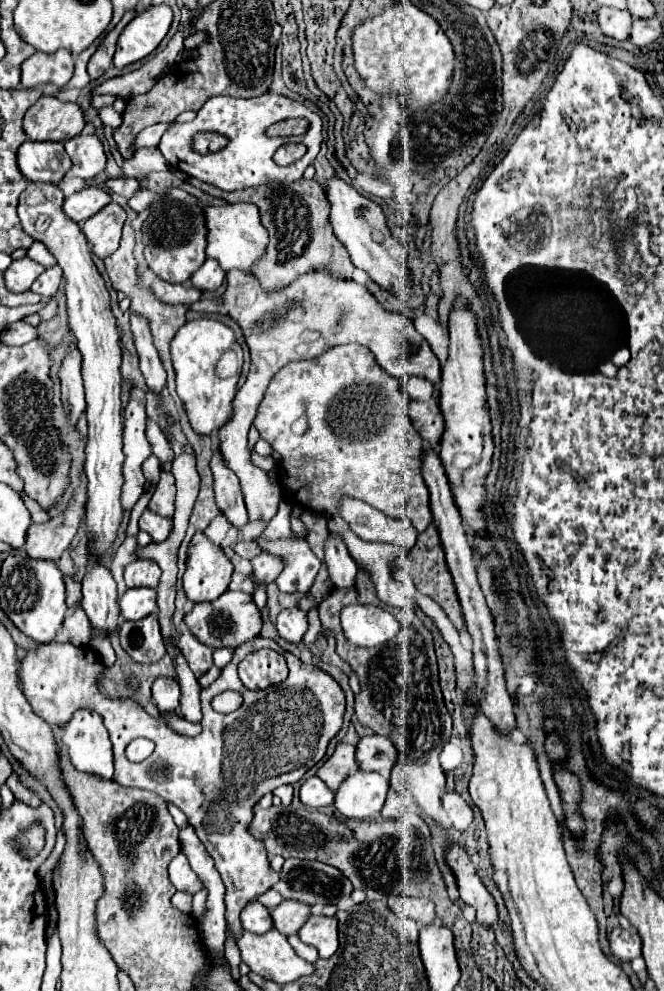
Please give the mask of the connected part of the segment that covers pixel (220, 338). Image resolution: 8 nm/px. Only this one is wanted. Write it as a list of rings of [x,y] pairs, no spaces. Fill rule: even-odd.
[[[208,317],[186,321],[170,343],[170,353],[176,369],[176,393],[184,401],[194,431],[202,435],[210,435],[214,429],[220,429],[232,417],[232,399],[236,393],[238,379],[218,379],[214,373],[216,361],[226,349],[233,349],[239,354],[239,365],[243,364],[243,351],[236,342],[234,331],[228,325]]]

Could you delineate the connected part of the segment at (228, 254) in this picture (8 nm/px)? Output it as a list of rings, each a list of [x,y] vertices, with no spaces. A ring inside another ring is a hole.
[[[228,203],[222,207],[206,207],[208,221],[208,247],[206,255],[216,259],[222,269],[240,269],[246,275],[252,273],[252,265],[266,253],[268,231],[260,221],[260,211],[254,203]]]

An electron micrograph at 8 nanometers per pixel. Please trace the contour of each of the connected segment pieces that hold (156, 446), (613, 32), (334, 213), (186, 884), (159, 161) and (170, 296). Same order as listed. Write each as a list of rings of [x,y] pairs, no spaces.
[[[148,417],[146,436],[152,445],[152,452],[161,463],[171,462],[175,458],[169,442],[161,432],[159,426]]]
[[[600,7],[598,11],[598,25],[604,35],[614,37],[618,41],[628,39],[630,35],[630,13],[626,9],[614,9],[614,7]]]
[[[336,177],[328,183],[328,201],[332,205],[330,223],[334,227],[334,235],[348,249],[354,267],[364,269],[372,281],[376,281],[382,289],[392,291],[398,299],[410,295],[410,275],[406,265],[408,247],[404,241],[390,235],[380,205],[362,197],[354,187],[346,185]]]
[[[178,853],[170,863],[170,881],[174,883],[174,887],[178,891],[186,891],[190,895],[194,895],[202,889],[202,883],[198,879],[198,875],[190,869],[188,859],[182,853]]]
[[[150,147],[150,149],[138,149],[130,159],[124,159],[122,175],[134,177],[136,181],[142,181],[154,169],[168,169],[168,163],[162,157],[162,153],[158,149],[154,149],[154,147]]]
[[[156,279],[152,285],[154,293],[166,301],[166,303],[184,303],[184,305],[192,305],[194,301],[200,299],[200,291],[194,289],[192,285],[172,285],[166,281]]]

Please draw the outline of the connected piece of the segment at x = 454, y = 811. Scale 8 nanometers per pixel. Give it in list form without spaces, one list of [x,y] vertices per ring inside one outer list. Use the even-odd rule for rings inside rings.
[[[448,791],[448,793],[442,795],[442,809],[444,809],[448,821],[456,829],[466,829],[470,825],[470,821],[472,821],[470,805],[456,791]]]

